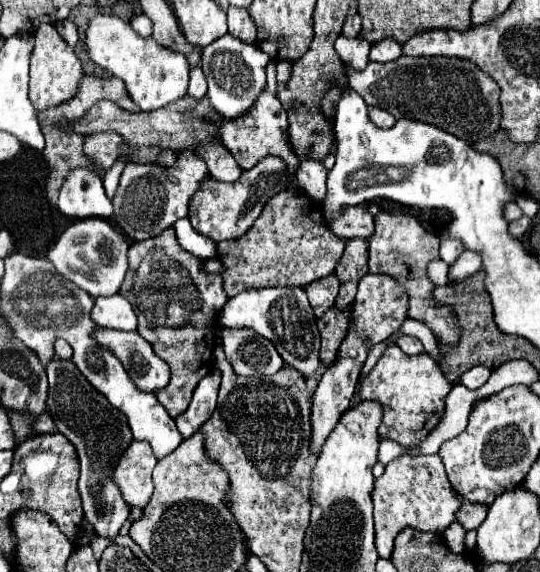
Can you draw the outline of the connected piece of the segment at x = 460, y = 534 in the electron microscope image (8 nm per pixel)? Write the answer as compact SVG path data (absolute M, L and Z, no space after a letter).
M452 523L446 531L444 531L444 541L446 541L446 547L452 551L452 553L458 553L458 555L466 555L466 529L462 529L462 525L458 523Z

